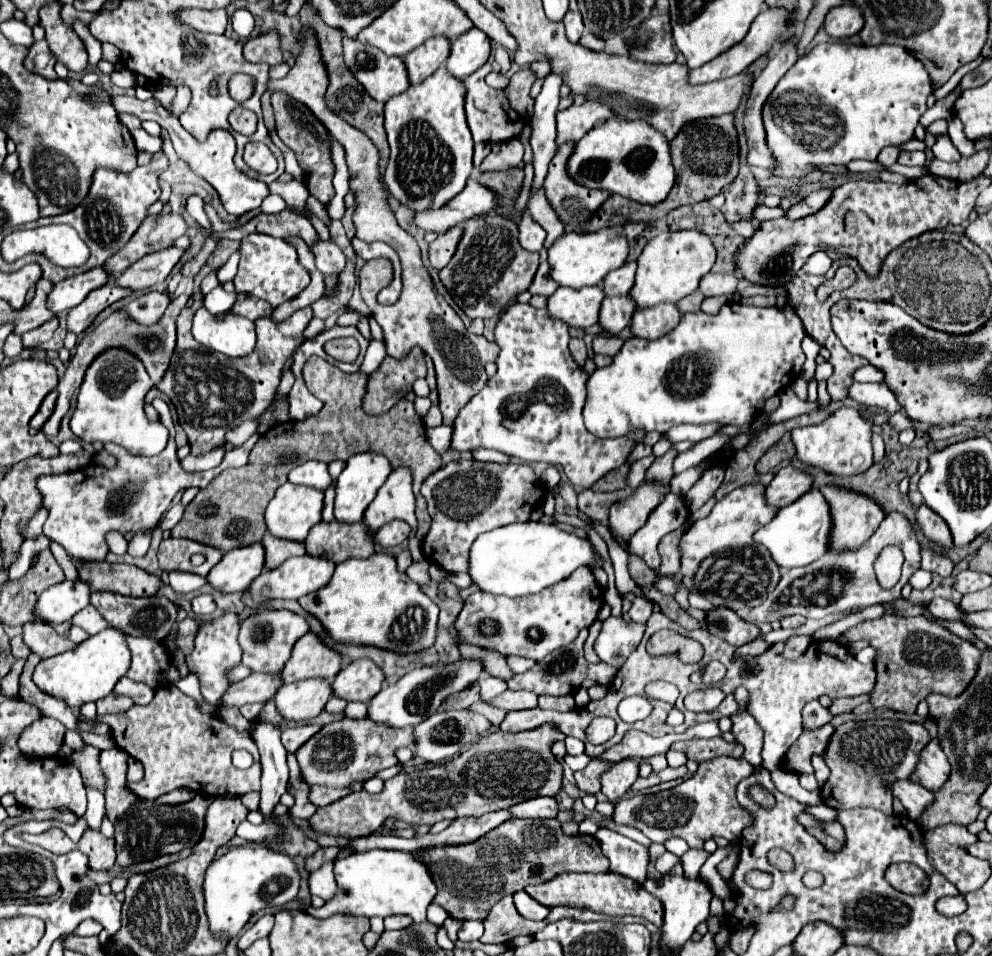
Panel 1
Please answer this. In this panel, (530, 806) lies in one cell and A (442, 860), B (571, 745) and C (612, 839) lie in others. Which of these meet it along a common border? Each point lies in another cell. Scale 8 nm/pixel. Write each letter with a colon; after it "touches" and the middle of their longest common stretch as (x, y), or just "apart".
A: touches (534, 818)
B: apart
C: apart

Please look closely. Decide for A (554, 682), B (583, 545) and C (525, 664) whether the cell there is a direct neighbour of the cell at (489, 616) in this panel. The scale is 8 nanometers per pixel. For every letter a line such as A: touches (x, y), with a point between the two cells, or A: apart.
A: touches (562, 647)
B: touches (536, 592)
C: touches (523, 656)

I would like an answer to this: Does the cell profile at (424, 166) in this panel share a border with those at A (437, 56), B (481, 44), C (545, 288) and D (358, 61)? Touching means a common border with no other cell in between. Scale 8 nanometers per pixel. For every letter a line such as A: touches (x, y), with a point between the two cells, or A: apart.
A: touches (428, 76)
B: touches (452, 74)
C: apart
D: touches (398, 94)

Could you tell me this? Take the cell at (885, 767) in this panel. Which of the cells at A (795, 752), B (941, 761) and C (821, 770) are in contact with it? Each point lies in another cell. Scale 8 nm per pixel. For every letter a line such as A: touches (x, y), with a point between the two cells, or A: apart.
A: touches (829, 742)
B: touches (919, 758)
C: touches (829, 771)

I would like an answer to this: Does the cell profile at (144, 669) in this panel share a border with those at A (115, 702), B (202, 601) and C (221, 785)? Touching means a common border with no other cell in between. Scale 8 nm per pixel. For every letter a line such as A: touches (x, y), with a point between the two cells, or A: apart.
A: apart
B: apart
C: touches (162, 686)

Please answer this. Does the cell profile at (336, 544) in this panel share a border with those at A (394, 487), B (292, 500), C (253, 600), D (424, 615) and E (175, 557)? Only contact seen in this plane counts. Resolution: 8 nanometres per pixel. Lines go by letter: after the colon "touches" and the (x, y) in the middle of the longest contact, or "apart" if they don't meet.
A: touches (368, 527)
B: touches (310, 529)
C: touches (321, 556)
D: touches (355, 558)
E: apart

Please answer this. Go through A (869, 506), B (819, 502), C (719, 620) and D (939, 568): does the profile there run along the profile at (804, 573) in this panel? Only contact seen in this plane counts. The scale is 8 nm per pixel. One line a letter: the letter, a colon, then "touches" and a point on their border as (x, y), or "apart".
A: touches (864, 542)
B: touches (807, 563)
C: touches (749, 621)
D: touches (920, 558)

